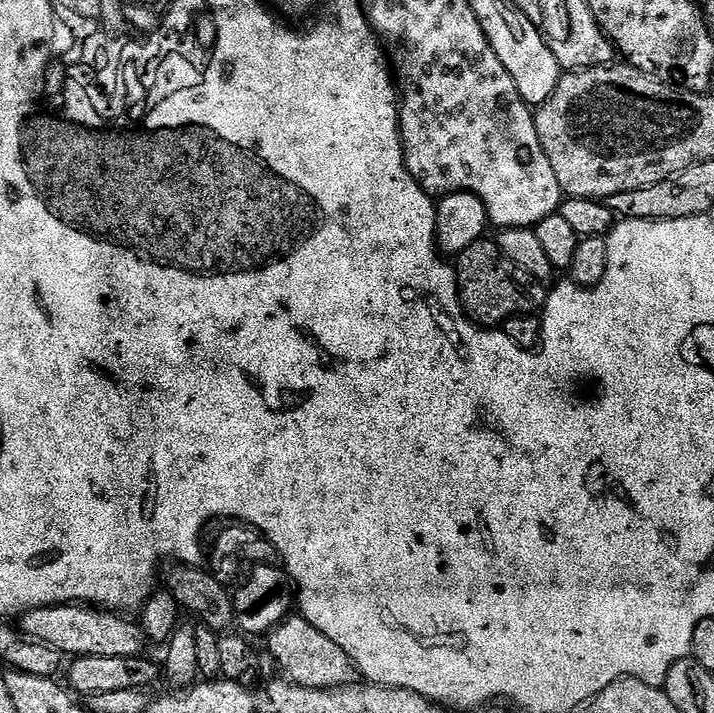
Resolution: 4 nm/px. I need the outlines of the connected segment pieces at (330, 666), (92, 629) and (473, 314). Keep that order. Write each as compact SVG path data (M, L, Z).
M299 614L289 615L287 620L276 625L271 632L267 633L267 640L268 652L272 655L273 662L285 672L283 675L293 684L300 684L303 688L330 690L349 688L357 683L356 664L350 658L350 654L346 654L342 646L330 642L330 638L322 634L322 630L315 628Z
M55 604L49 608L35 608L19 617L21 632L37 644L45 644L68 658L78 656L105 656L126 658L143 653L146 637L135 619L123 620L123 615L112 610L78 604Z
M491 239L474 242L474 246L460 253L454 267L464 314L481 328L492 330L497 326L503 326L513 316L527 313L532 303L542 306L548 300L545 285L530 278L526 270L518 270L518 266L514 266L514 262L510 262L510 258L506 258L500 247Z

